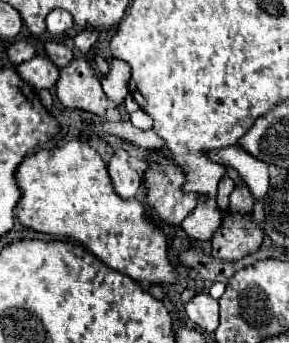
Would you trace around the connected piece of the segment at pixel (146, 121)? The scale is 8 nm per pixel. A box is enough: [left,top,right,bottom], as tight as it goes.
[131,109,153,131]

